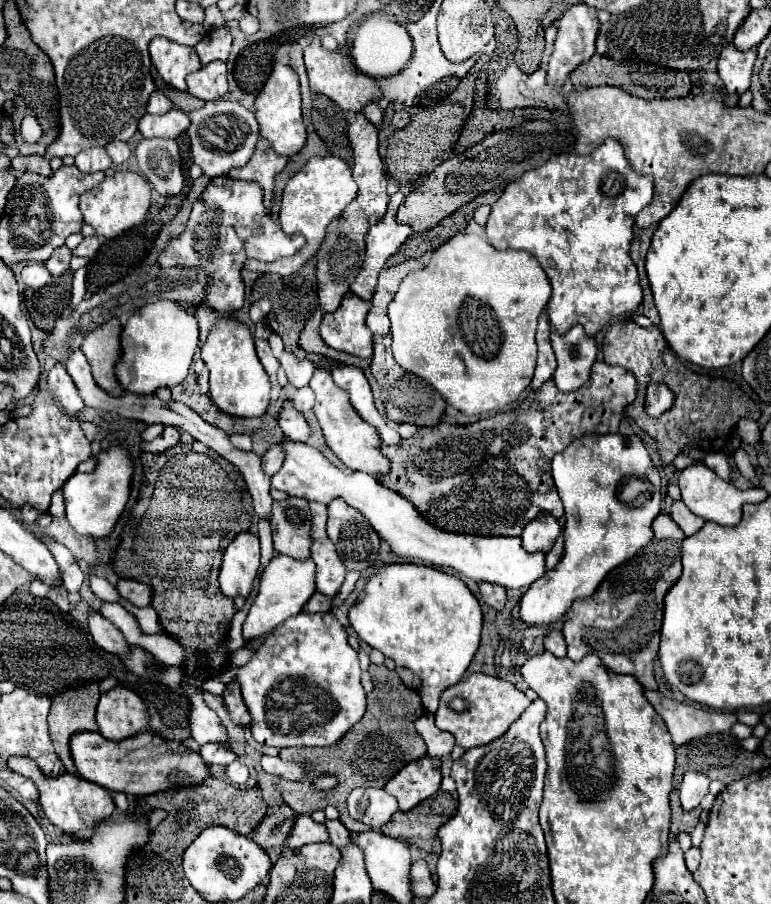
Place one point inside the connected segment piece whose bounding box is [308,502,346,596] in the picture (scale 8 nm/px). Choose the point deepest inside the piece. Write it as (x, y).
(330, 570)

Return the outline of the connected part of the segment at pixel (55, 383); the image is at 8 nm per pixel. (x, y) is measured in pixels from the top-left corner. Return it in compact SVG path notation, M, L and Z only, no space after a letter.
M60 364L52 366L48 372L48 392L58 400L58 404L66 414L80 416L80 412L86 410L86 404L80 398L74 380L66 372L66 368Z

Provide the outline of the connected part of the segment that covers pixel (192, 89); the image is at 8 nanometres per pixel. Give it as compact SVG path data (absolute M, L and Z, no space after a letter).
M210 62L208 66L202 66L198 72L188 74L186 78L188 94L210 102L226 96L228 82L226 82L226 64L224 62Z

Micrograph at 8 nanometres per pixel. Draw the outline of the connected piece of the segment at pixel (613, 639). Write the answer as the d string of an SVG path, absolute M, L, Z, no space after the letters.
M660 514L654 520L652 530L654 538L648 546L628 562L614 568L592 596L572 604L572 610L564 616L562 628L568 658L580 662L584 656L596 654L608 670L616 674L632 674L644 688L656 688L652 662L658 654L664 594L682 574L680 548L686 538L686 534L666 514Z

